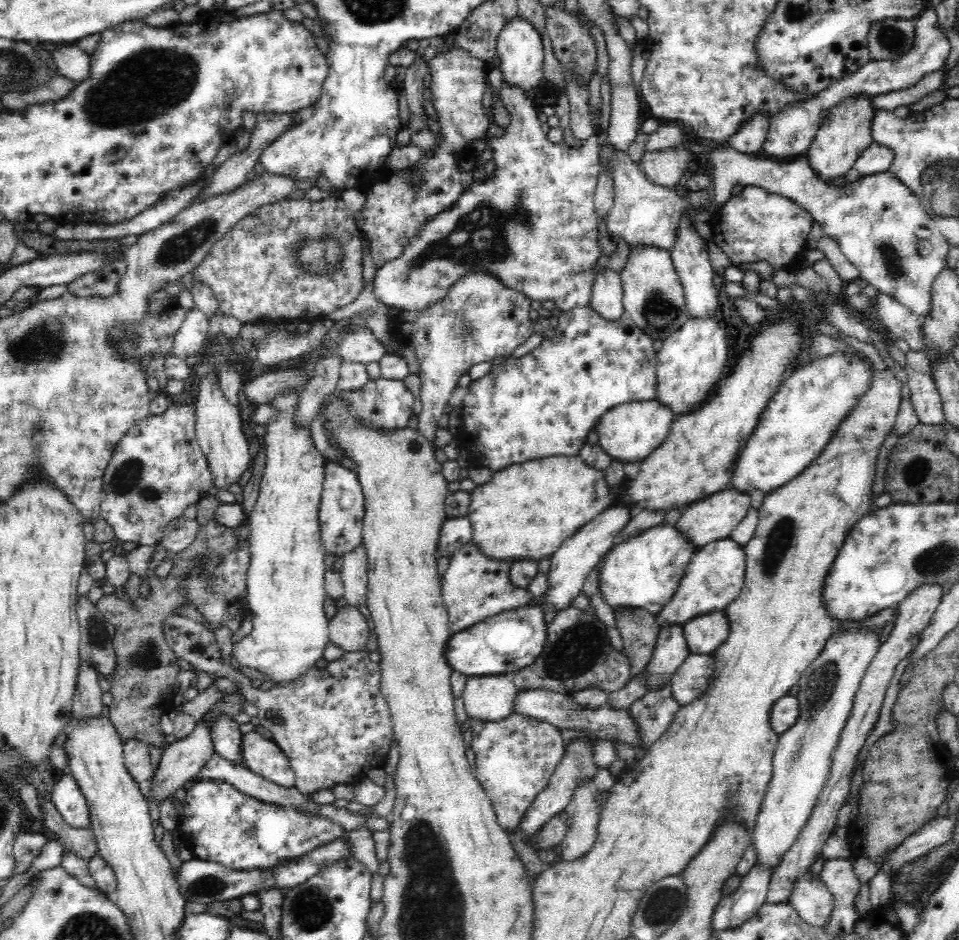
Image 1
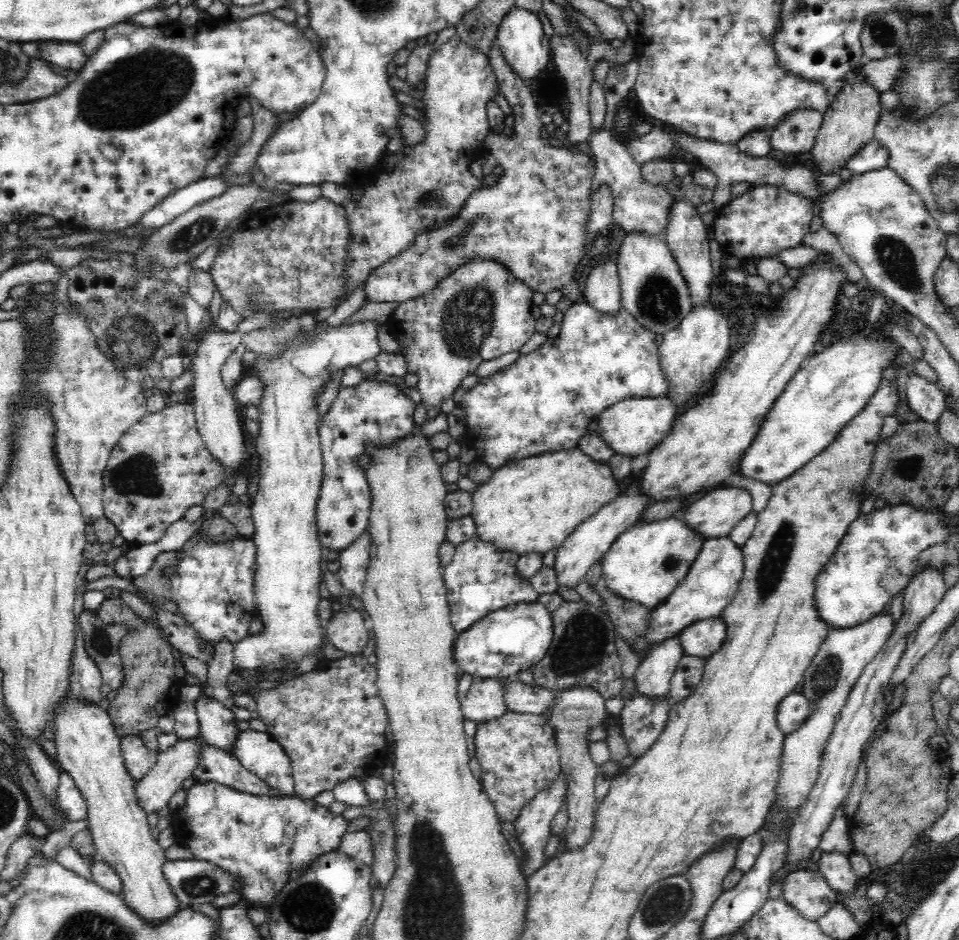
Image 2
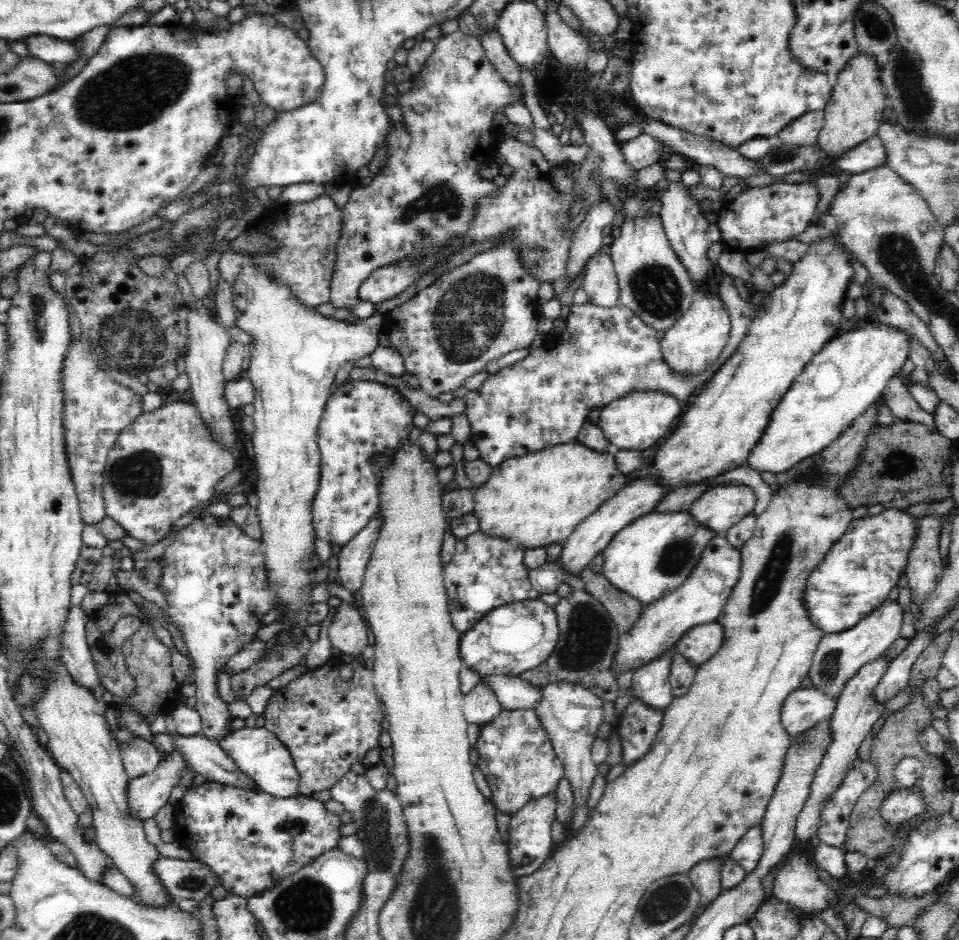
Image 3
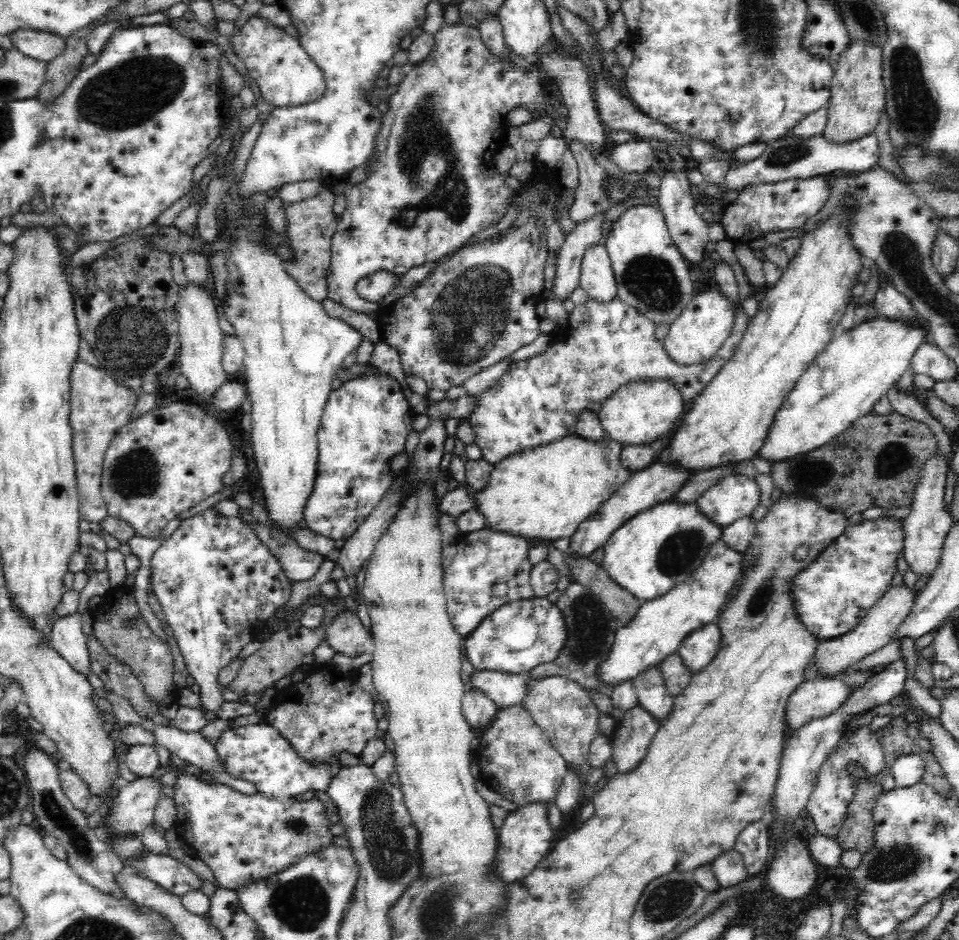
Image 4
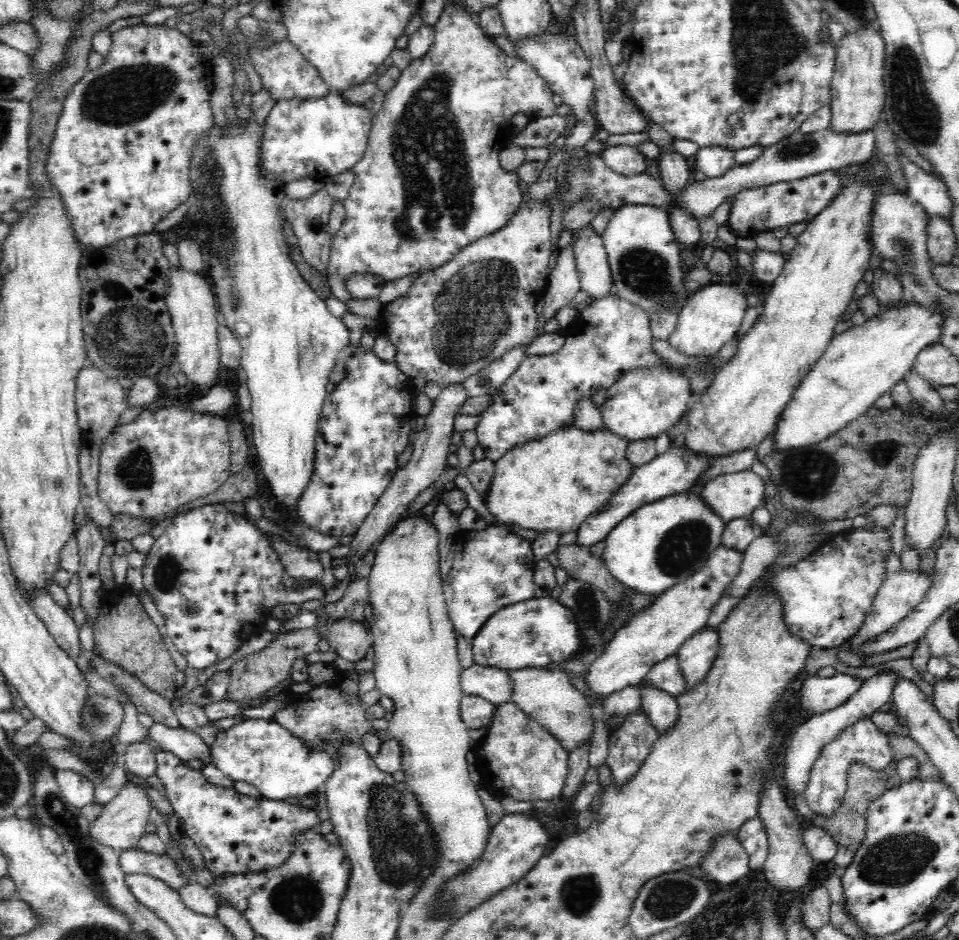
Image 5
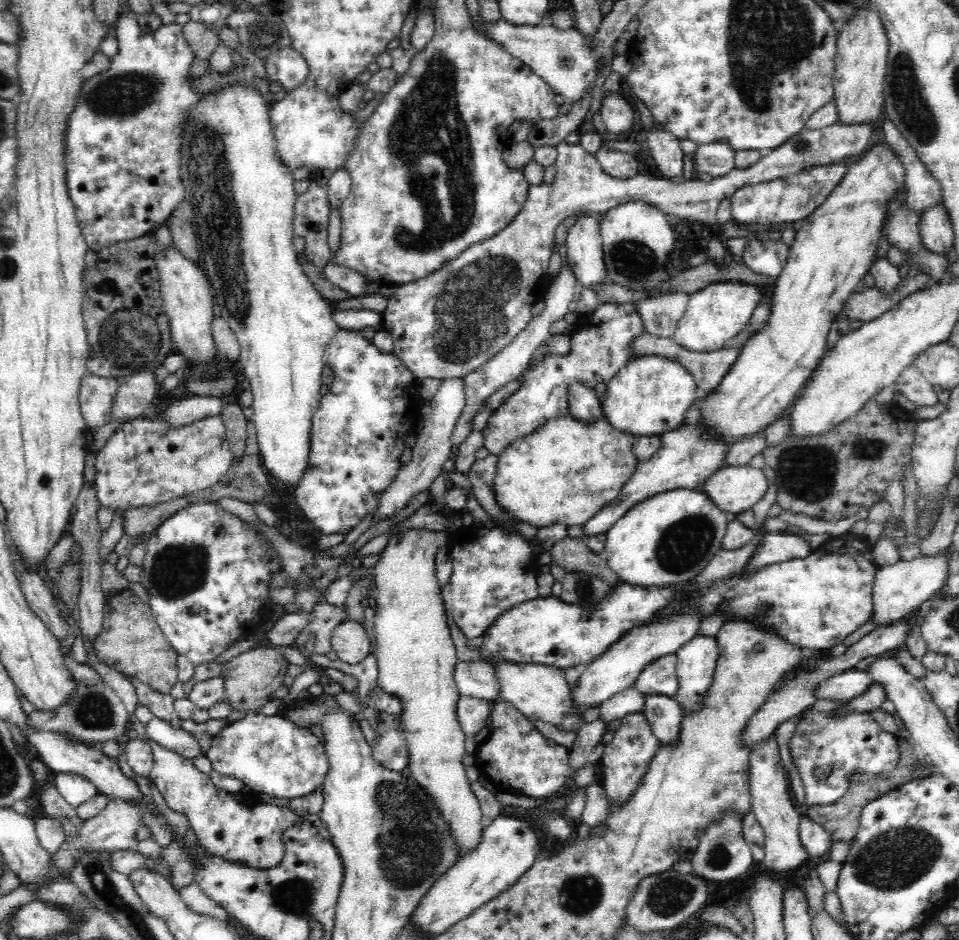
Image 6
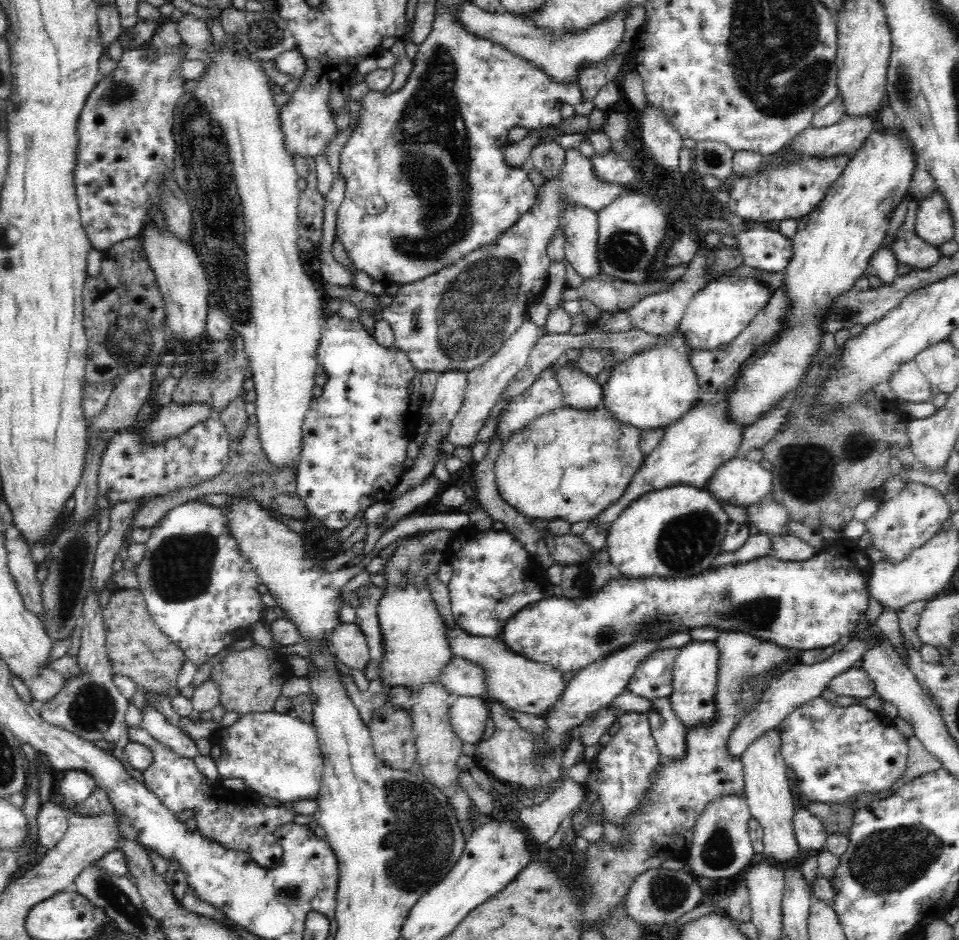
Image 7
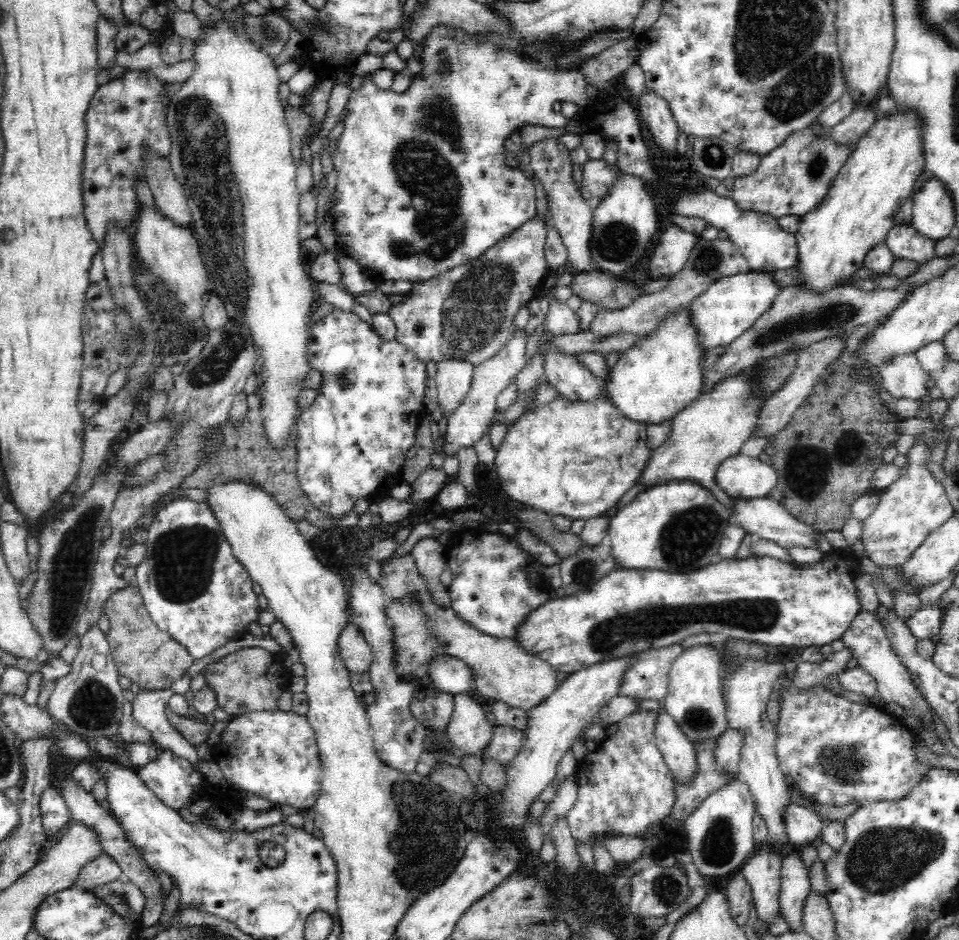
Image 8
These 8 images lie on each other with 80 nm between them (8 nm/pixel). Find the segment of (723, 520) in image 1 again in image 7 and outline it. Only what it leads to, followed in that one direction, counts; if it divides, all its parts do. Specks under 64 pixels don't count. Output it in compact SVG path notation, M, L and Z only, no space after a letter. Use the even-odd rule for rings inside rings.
M732 458L711 477L705 490L720 504L748 508L771 494L772 474L754 462Z

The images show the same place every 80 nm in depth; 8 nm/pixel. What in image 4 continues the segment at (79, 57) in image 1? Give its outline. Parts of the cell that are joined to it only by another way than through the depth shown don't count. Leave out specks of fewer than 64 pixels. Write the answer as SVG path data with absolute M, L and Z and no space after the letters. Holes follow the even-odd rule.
M20 29L9 36L18 51L45 63L54 60L65 49L66 44L60 36L27 29Z

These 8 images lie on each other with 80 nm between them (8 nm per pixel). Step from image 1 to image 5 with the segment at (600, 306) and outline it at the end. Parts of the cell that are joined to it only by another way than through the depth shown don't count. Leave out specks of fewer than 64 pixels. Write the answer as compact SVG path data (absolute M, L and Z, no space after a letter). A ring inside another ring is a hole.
M591 224L576 232L578 238L573 252L575 252L581 289L592 300L616 294L603 239L595 234Z

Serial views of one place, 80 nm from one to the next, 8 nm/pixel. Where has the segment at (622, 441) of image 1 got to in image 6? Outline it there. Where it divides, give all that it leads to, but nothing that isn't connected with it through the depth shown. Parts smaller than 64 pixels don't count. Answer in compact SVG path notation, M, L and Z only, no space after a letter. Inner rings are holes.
M640 356L636 360L629 361L608 381L606 394L601 399L603 417L615 429L625 433L632 433L634 438L640 436L663 436L665 432L680 427L680 422L686 414L689 406L695 402L697 386L687 368L679 361L672 361L667 357Z

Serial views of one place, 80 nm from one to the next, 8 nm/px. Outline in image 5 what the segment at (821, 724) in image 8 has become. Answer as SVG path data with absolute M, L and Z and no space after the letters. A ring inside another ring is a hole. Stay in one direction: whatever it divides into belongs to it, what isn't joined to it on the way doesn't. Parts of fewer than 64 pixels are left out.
M870 717L859 720L856 724L844 728L839 736L828 744L824 744L819 757L811 768L807 785L805 786L806 804L814 815L831 817L841 807L846 789L846 771L850 762L862 762L872 770L884 770L892 760L888 738L872 723Z

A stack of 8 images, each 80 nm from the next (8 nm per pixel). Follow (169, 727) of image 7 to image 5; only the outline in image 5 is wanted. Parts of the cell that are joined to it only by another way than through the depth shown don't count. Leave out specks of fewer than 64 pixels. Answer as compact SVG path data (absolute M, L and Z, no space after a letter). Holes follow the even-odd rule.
M154 724L149 729L149 738L158 742L164 750L172 753L181 761L208 766L211 762L211 747L198 735L197 730L185 728L169 728L162 724Z

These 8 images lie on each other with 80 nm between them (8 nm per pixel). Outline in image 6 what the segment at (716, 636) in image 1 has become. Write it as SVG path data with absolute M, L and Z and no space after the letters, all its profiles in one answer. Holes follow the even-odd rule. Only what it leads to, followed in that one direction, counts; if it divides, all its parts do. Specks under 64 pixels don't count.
M697 634L676 652L679 680L675 699L684 711L698 711L712 682L720 651L715 636Z

